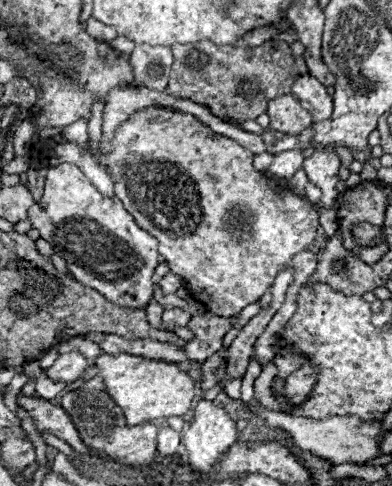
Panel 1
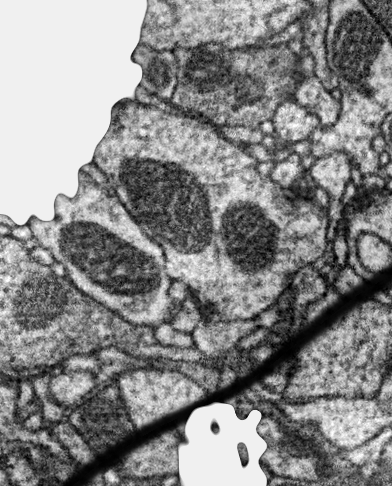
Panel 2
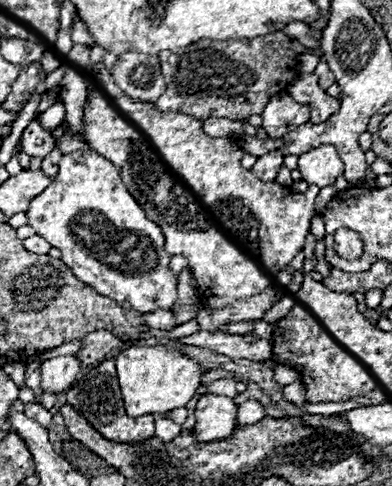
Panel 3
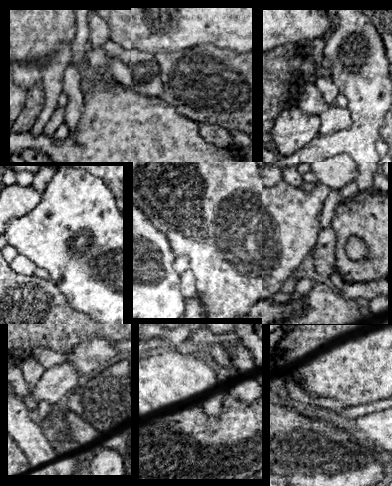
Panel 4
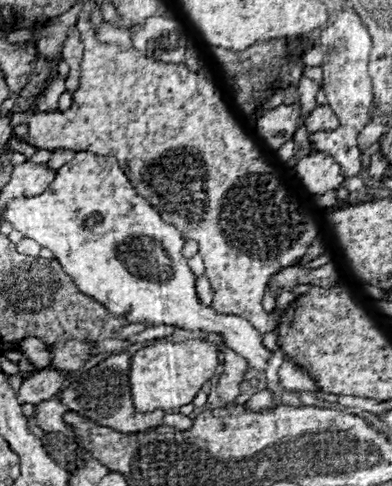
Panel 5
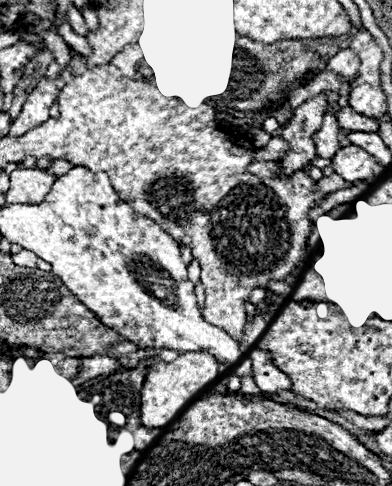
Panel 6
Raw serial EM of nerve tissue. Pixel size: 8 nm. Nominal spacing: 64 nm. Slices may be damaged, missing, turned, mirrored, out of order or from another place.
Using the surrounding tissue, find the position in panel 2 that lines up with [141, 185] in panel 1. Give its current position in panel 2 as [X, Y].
[148, 195]

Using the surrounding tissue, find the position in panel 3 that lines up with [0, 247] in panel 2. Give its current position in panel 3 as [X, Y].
[2, 234]

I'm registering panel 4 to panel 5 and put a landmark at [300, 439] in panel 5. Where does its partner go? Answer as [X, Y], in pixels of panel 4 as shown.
[291, 437]

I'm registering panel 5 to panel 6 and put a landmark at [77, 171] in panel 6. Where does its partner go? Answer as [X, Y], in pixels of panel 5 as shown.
[85, 158]

